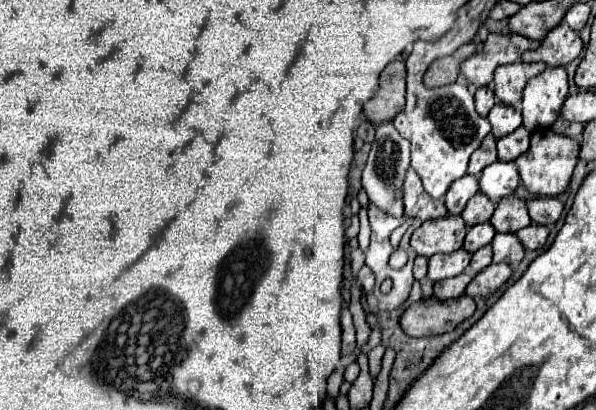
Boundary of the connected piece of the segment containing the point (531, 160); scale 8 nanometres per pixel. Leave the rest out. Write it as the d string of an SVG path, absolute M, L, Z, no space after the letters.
M537 130L531 134L531 146L525 154L521 154L515 164L519 168L521 180L531 194L537 196L559 196L571 182L575 164L579 160L579 142L567 136L555 134L553 130Z

